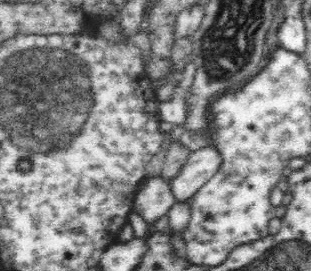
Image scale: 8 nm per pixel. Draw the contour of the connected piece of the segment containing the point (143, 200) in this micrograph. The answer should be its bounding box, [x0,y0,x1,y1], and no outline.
[132,175,175,226]

